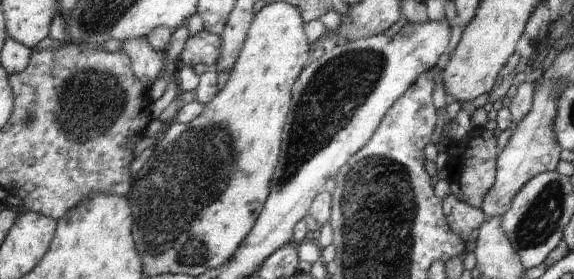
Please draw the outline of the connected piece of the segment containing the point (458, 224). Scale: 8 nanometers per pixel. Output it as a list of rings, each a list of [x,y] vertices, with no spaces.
[[[448,193],[442,198],[441,210],[449,230],[461,238],[464,247],[470,249],[476,229],[486,218],[481,209],[471,208]]]

